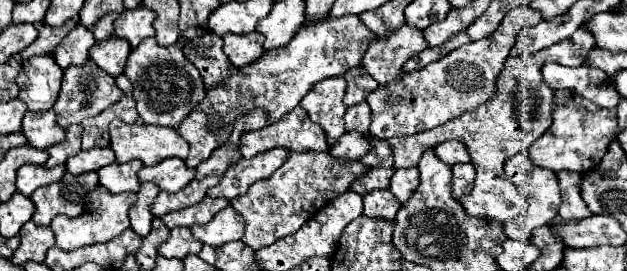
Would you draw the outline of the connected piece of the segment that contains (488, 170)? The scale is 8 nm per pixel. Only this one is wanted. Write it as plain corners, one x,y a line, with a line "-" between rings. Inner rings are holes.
578,29
570,39
564,39
548,49
542,49
540,53
508,57
504,69
498,75
494,97
488,99
484,105
480,105
480,109
464,113
448,123
435,127
432,131
390,139
394,167
396,169
416,167
418,151
426,151
428,147
434,147
446,140
462,141
464,145
468,145
472,163
476,167
476,181
472,193
460,199
460,205
466,209
466,213
474,217
496,219
496,221
508,221
516,215
522,215
526,209
526,201
524,197
520,197
518,189
504,177
504,163
508,157
516,155
518,151
530,149
530,145
536,139
540,139
552,125
554,91
548,89
548,85
544,85
540,69
546,61
582,65
584,57
588,57
588,51
592,47
594,47
594,37
586,29

